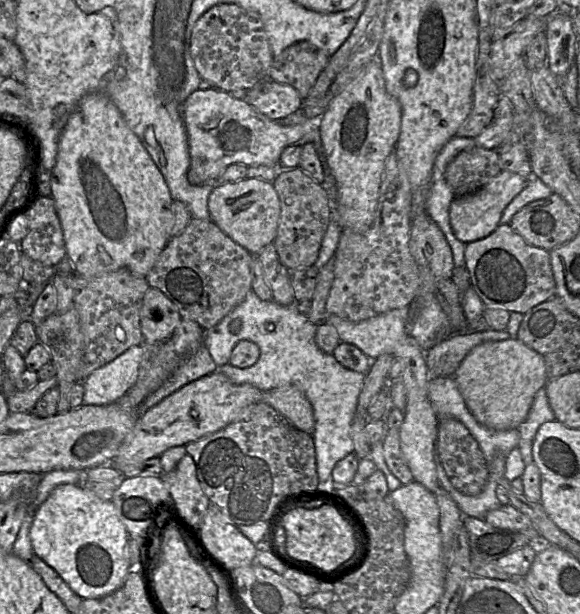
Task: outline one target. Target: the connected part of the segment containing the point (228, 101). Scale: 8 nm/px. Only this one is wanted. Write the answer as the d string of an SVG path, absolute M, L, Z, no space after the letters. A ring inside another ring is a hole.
M203 80L199 88L182 105L190 155L187 179L192 185L213 185L231 164L277 167L285 148L296 144L311 130L315 130L315 126L320 127L321 117L308 119L304 124L283 126L258 112L245 99L236 99L231 93L213 88Z

